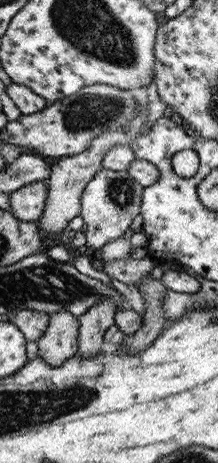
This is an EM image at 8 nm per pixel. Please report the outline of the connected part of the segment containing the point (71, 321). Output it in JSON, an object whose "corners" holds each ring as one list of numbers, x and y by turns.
{"corners":[[59,312,48,317,49,328,37,341,38,356,56,367,78,352,80,320,69,312]]}

